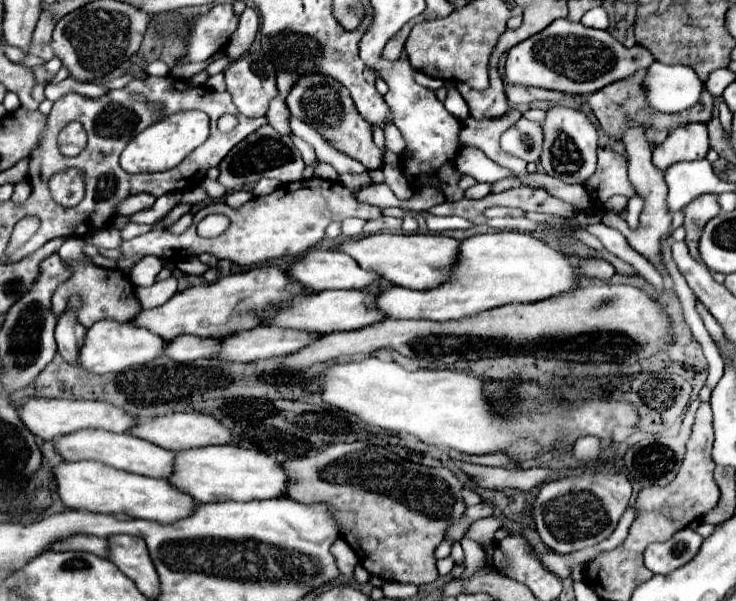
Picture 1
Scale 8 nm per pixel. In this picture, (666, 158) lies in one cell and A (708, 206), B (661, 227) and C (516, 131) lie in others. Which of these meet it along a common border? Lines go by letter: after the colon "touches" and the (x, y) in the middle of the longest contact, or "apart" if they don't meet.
A: apart
B: touches (654, 163)
C: apart

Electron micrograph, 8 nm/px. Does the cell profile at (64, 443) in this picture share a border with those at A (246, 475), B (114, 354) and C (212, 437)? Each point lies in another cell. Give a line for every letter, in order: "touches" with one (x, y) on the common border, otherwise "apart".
A: touches (173, 467)
B: apart
C: touches (152, 443)

